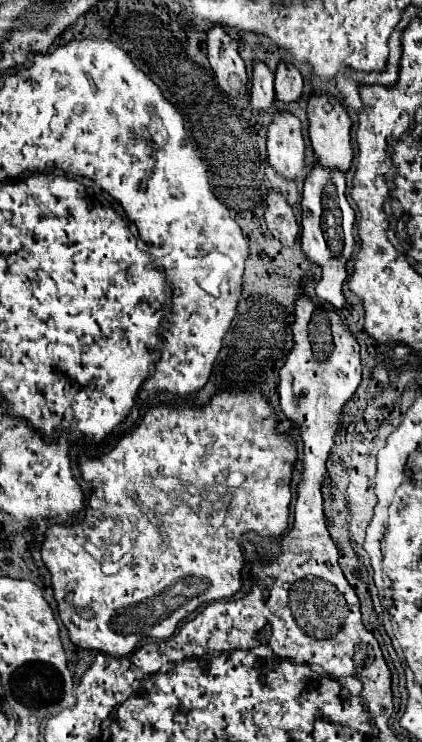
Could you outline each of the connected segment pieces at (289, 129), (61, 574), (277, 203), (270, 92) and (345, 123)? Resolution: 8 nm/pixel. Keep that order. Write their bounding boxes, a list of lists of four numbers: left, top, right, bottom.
[[267,113,305,181],[41,389,297,657],[265,191,299,247],[249,61,275,113],[307,95,353,173]]

